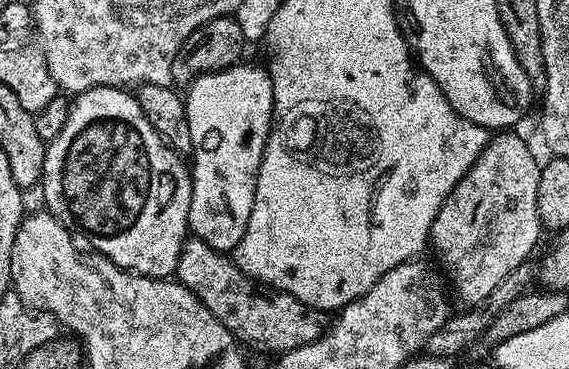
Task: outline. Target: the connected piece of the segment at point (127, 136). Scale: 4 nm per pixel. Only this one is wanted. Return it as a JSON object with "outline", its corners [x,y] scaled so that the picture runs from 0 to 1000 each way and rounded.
{"outline":[[[200,230],[165,236],[149,252],[135,252],[125,266],[109,355],[102,358],[93,382],[83,385],[77,407],[74,493],[79,507],[83,575],[90,577],[95,593],[107,599],[118,621],[127,623],[128,634],[141,640],[142,631],[156,653],[153,661],[167,683],[178,686],[181,696],[193,699],[207,726],[227,729],[232,740],[248,740],[251,751],[286,751],[295,756],[308,743],[313,691],[334,631],[330,585],[334,583],[334,539],[337,537],[337,472],[325,447],[322,428],[283,377],[278,355],[271,355],[271,344],[264,344],[264,322],[257,322],[257,312],[250,312],[246,276],[223,238]]]}

